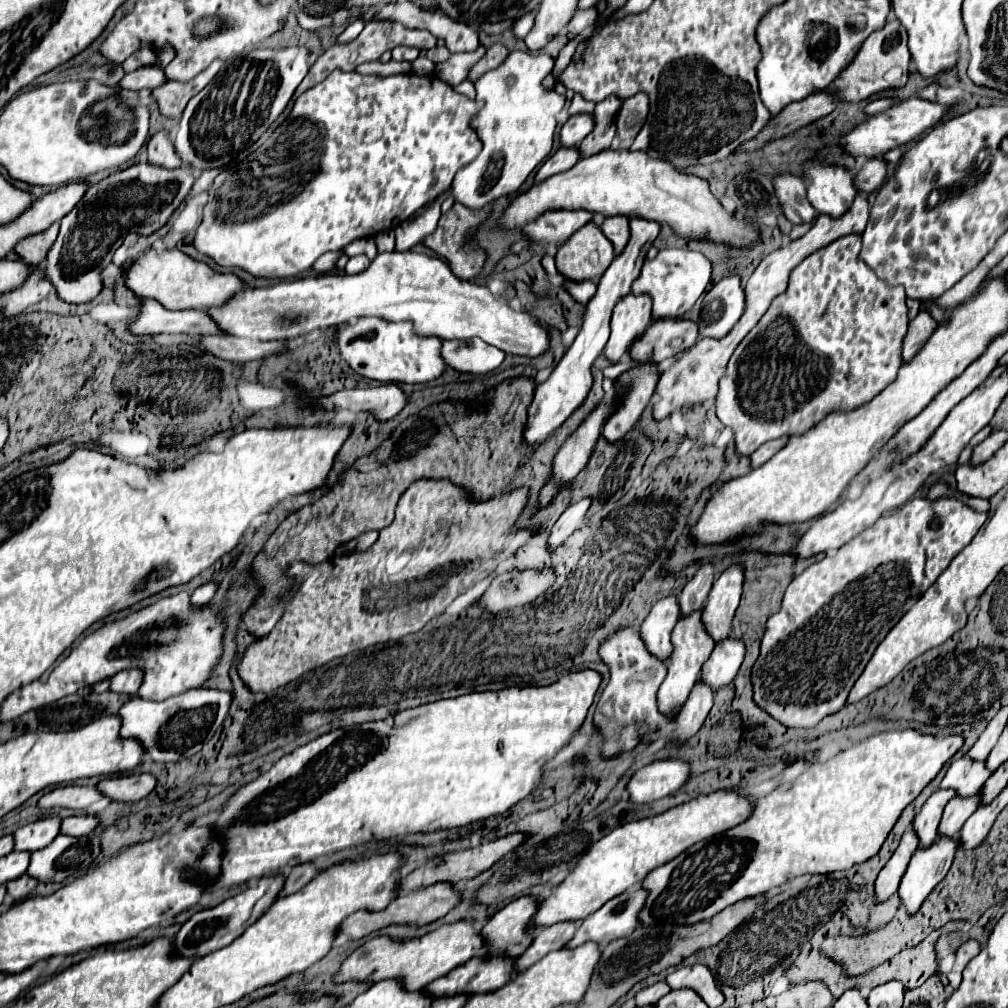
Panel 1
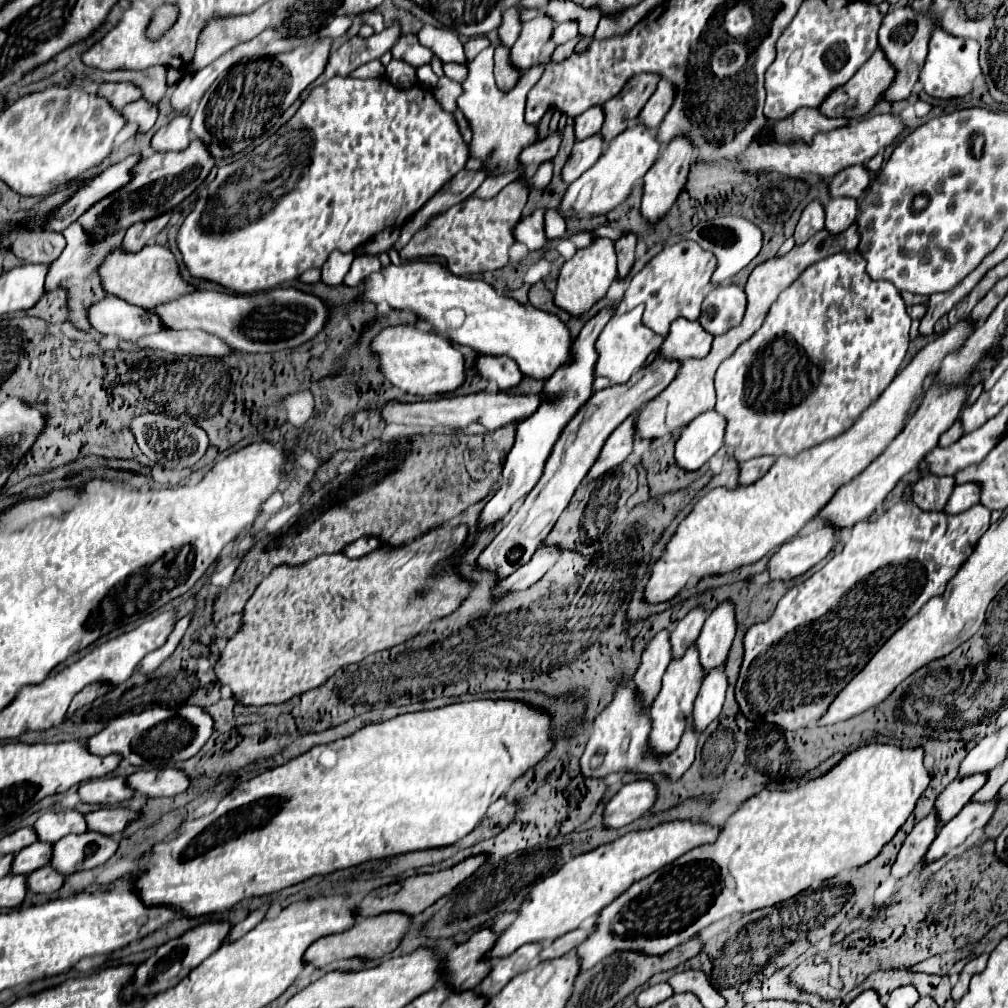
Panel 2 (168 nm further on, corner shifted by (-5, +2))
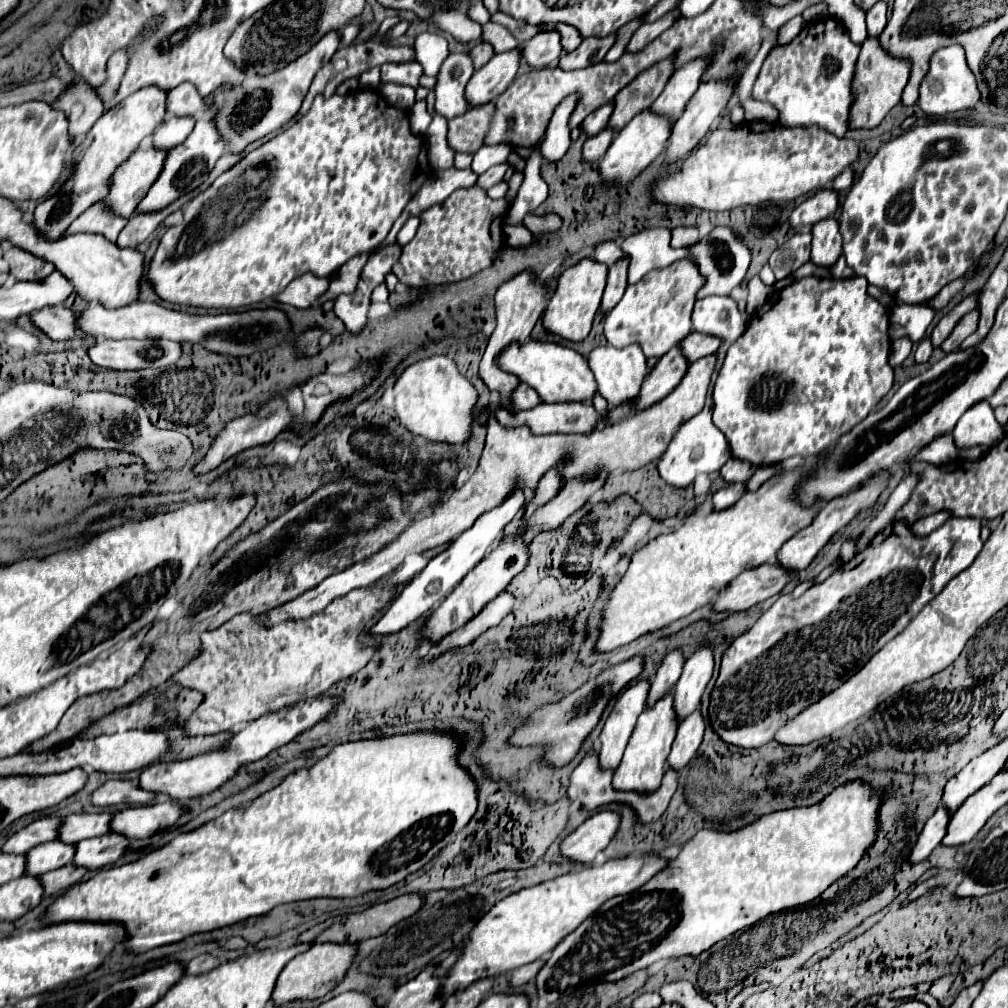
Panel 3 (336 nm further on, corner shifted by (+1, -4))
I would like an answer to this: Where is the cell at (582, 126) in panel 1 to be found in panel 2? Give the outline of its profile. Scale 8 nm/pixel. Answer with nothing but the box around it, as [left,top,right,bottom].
[575,106,603,140]

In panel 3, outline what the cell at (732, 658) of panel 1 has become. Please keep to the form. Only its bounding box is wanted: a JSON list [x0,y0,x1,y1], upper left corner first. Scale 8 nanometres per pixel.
[667,710,705,772]

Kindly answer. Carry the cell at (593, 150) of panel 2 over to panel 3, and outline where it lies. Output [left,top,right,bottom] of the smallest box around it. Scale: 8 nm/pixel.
[583,126,617,162]

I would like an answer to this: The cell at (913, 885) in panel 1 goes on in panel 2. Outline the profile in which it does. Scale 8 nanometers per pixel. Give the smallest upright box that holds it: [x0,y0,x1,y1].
[921,802,997,870]

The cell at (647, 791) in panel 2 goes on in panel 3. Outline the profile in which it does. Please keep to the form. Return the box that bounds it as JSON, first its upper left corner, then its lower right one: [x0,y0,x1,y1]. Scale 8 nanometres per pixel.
[559,812,619,864]

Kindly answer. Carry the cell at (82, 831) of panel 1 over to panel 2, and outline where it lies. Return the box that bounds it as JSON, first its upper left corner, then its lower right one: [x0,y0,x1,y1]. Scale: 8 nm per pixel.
[85,808,137,836]

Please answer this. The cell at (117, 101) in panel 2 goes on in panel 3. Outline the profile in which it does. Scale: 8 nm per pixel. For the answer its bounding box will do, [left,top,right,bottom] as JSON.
[53,78,105,140]

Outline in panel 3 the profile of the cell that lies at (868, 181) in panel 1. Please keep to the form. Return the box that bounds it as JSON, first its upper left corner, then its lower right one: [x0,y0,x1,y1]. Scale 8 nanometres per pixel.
[789,190,837,228]

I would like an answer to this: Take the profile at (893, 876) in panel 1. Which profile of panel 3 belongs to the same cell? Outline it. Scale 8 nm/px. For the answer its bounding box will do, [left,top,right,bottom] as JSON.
[909,806,951,862]

